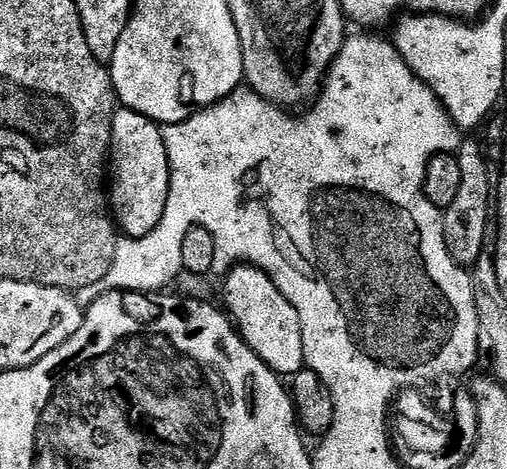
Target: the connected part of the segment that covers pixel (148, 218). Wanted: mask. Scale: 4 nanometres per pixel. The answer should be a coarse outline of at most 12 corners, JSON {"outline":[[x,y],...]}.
{"outline":[[113,111],[107,201],[126,238],[163,220],[162,127]]}

